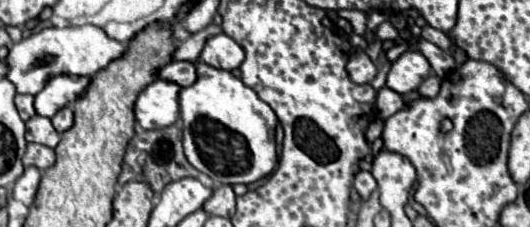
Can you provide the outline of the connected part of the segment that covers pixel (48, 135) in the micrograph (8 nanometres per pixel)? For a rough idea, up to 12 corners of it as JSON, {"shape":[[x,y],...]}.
{"shape":[[48,117],[26,121],[26,141],[54,149],[60,135]]}

